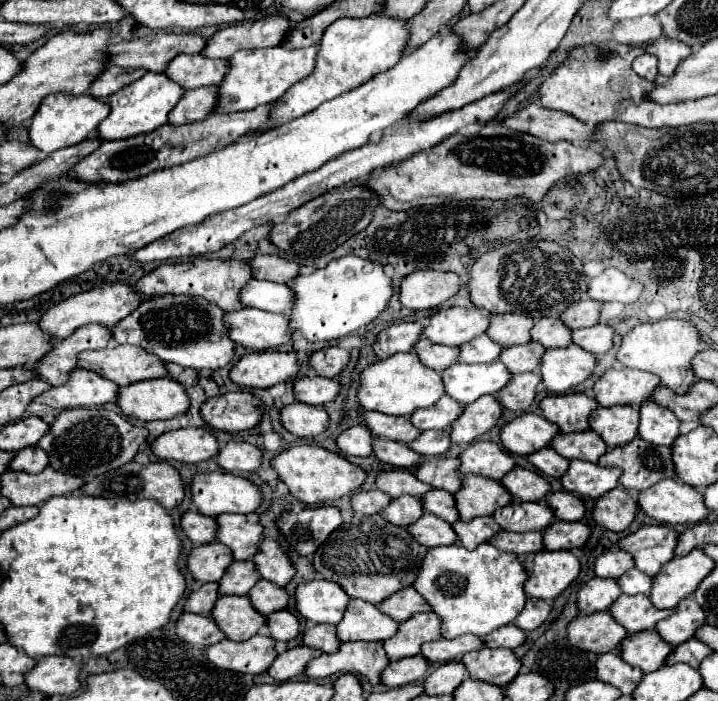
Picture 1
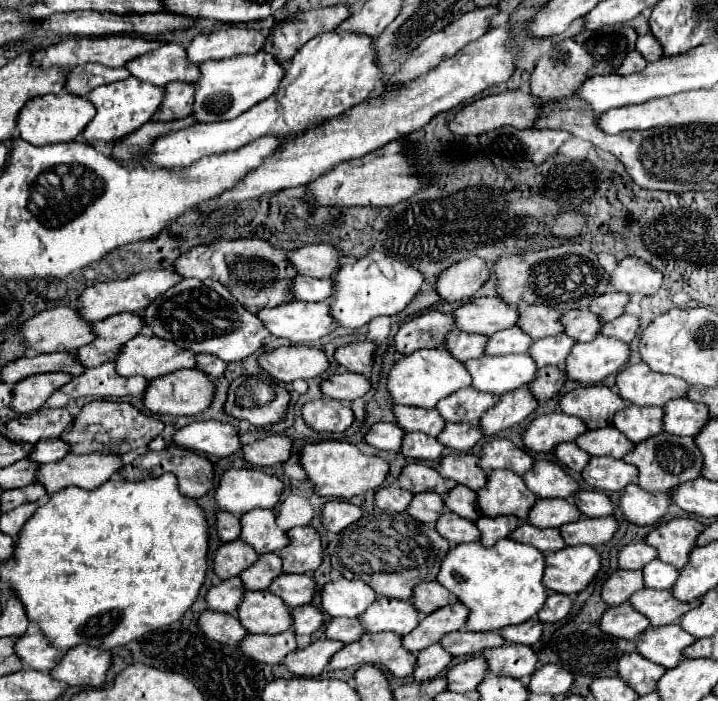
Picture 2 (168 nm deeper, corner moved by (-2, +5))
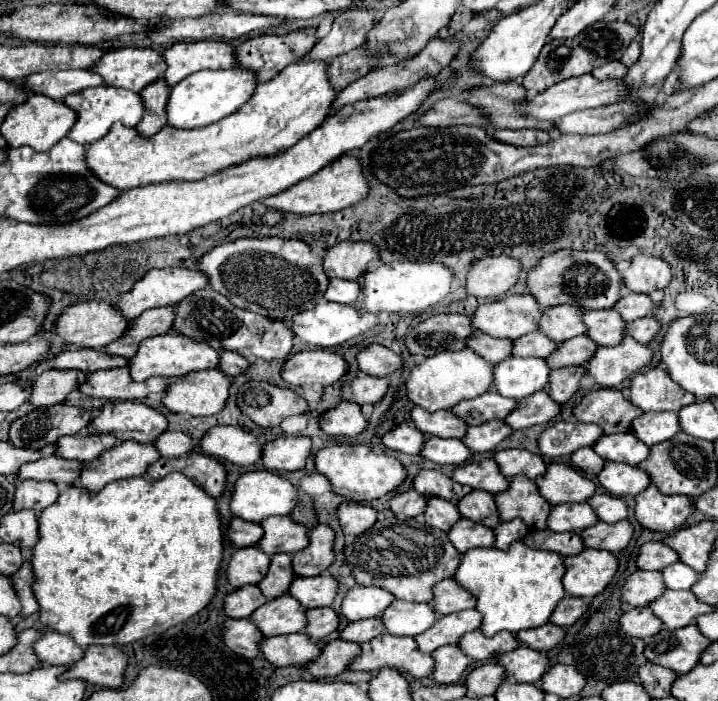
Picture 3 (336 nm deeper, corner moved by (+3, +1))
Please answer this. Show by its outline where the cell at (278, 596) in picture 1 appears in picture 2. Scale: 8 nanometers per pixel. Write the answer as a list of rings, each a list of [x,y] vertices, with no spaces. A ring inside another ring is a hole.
[[[281,574],[267,588],[271,594],[277,594],[287,606],[309,604],[315,592],[315,582],[307,574]]]

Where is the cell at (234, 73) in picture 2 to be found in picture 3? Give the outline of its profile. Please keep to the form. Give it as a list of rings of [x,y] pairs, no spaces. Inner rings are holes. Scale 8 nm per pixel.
[[[200,70],[170,88],[168,124],[176,128],[200,128],[236,112],[256,88],[256,76],[248,70]]]

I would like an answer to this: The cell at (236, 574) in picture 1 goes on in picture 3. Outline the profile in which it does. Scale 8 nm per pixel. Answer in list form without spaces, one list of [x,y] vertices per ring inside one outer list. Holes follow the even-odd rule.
[[[274,554],[270,562],[270,570],[266,578],[258,584],[258,588],[268,600],[278,598],[288,592],[288,586],[294,578],[296,574],[292,570],[292,554]]]

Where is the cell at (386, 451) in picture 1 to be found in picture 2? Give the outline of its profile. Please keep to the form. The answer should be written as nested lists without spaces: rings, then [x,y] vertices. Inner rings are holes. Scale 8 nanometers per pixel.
[[[407,432],[405,442],[401,444],[399,450],[405,458],[415,458],[415,460],[437,460],[445,448],[431,436],[423,432]]]

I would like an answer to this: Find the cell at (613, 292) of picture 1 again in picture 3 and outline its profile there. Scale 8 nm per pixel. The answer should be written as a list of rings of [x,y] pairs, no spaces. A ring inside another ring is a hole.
[[[638,254],[634,256],[630,268],[622,274],[622,278],[626,288],[630,288],[632,292],[650,294],[666,288],[672,280],[672,272],[670,272],[670,264],[660,256]]]

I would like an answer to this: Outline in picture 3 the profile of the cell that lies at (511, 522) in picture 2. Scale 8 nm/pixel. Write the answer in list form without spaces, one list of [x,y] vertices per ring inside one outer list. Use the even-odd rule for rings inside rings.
[[[510,520],[510,522],[502,522],[494,528],[496,532],[496,548],[500,550],[508,550],[512,542],[524,540],[524,536],[530,532],[528,526],[524,526],[522,520]]]

